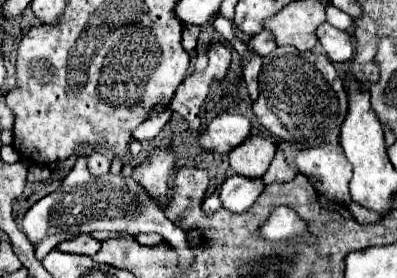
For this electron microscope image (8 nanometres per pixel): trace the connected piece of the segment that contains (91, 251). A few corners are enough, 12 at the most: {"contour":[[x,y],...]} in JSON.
{"contour":[[90,234],[74,240],[64,240],[56,248],[74,254],[94,256],[102,240]]}

